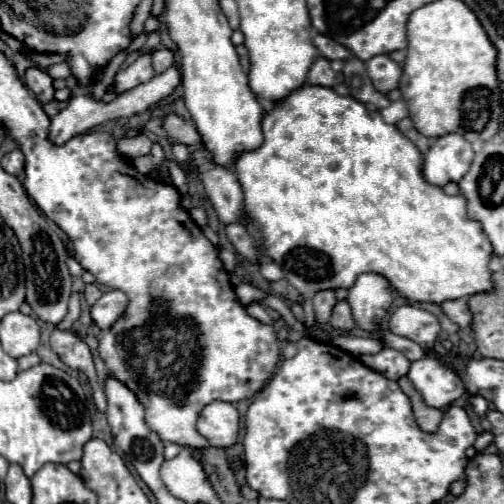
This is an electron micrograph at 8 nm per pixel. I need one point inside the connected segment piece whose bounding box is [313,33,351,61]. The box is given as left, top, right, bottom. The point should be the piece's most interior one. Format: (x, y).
(330, 49)

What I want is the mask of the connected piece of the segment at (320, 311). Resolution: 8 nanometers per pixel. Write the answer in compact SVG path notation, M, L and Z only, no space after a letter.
M325 289L325 291L319 291L313 295L313 309L315 309L315 317L317 317L317 323L325 325L331 317L331 309L333 305L337 303L335 299L335 291L333 289Z

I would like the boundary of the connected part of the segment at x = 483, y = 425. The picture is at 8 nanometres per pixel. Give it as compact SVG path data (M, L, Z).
M471 395L469 403L474 410L473 413L471 413L471 417L475 419L475 423L479 423L479 429L491 429L489 421L486 419L488 402L480 395Z

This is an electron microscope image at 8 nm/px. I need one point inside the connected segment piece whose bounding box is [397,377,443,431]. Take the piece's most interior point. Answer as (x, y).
(428, 418)

